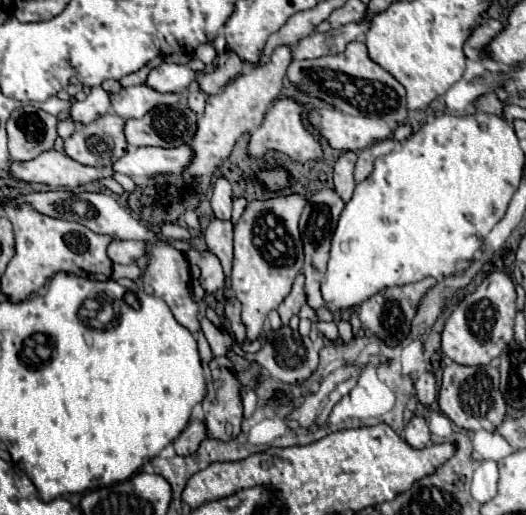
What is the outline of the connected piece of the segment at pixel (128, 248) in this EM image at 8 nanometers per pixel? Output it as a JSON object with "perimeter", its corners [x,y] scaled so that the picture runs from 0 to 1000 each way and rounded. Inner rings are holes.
{"perimeter":[[[217,464],[205,476],[205,499],[217,511],[232,511],[232,515],[262,507],[266,499],[274,499],[274,491],[278,491],[274,487],[274,472],[266,472],[266,468],[228,468],[228,464]]]}

